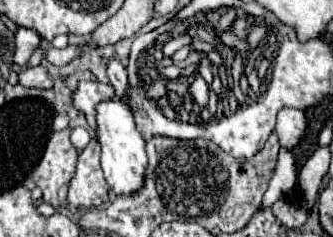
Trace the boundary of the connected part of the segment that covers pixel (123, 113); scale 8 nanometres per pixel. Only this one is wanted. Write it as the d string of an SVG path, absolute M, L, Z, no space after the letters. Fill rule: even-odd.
M107 98L95 106L97 110L97 140L101 144L101 168L105 172L105 180L111 186L111 190L121 194L133 194L143 186L143 174L147 168L147 156L145 156L145 140L139 136L139 130L135 128L133 112L127 104L123 104L117 98Z

